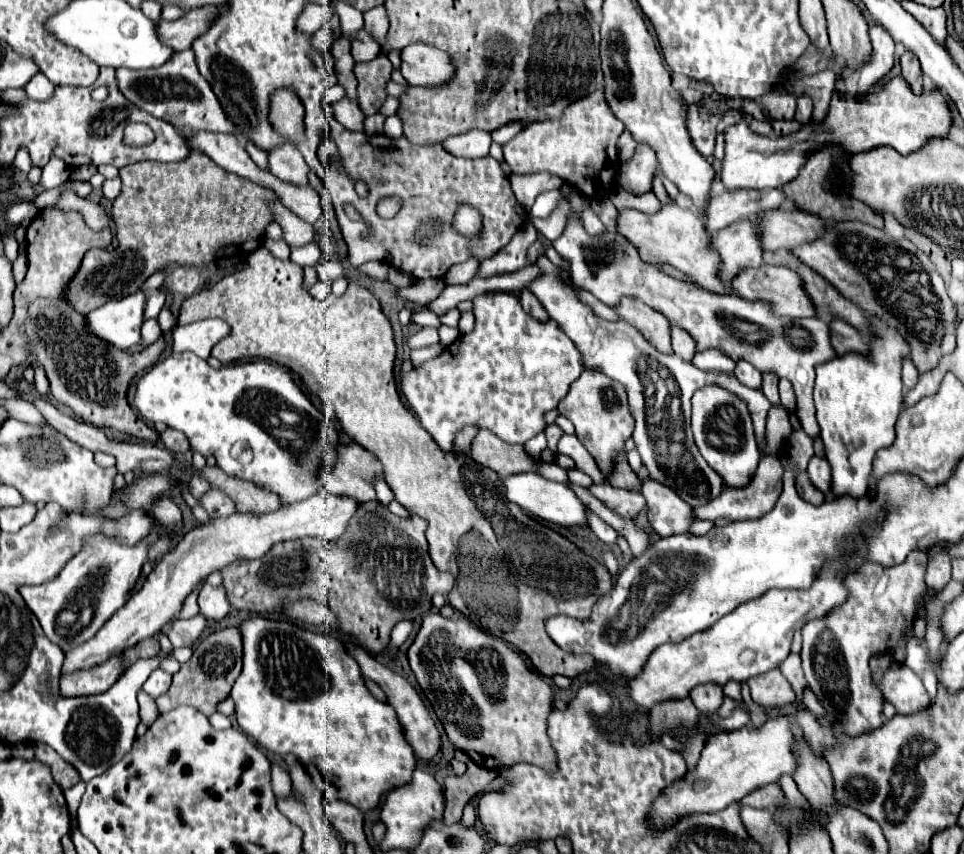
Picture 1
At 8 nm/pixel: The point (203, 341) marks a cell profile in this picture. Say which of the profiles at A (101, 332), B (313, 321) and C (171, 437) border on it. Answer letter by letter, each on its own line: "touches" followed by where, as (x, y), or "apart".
A: apart
B: touches (209, 318)
C: apart

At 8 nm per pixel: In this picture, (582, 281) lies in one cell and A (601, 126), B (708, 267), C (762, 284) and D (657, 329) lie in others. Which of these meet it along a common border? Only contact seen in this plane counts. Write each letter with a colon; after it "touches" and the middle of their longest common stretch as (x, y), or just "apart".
A: touches (581, 192)
B: touches (636, 249)
C: touches (771, 309)
D: touches (645, 303)

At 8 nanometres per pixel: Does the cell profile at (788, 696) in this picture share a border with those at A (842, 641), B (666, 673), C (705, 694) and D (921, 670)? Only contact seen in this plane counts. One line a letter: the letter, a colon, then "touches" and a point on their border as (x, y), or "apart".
A: apart
B: touches (762, 674)
C: apart
D: apart

